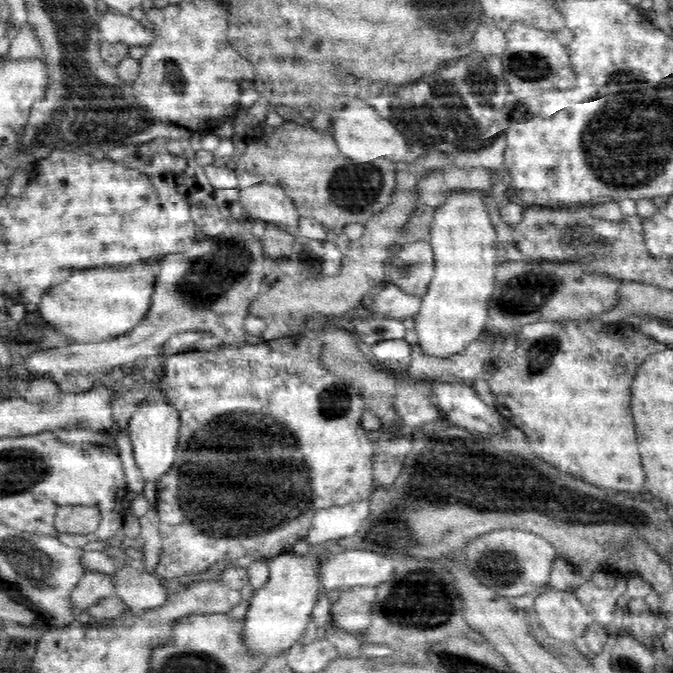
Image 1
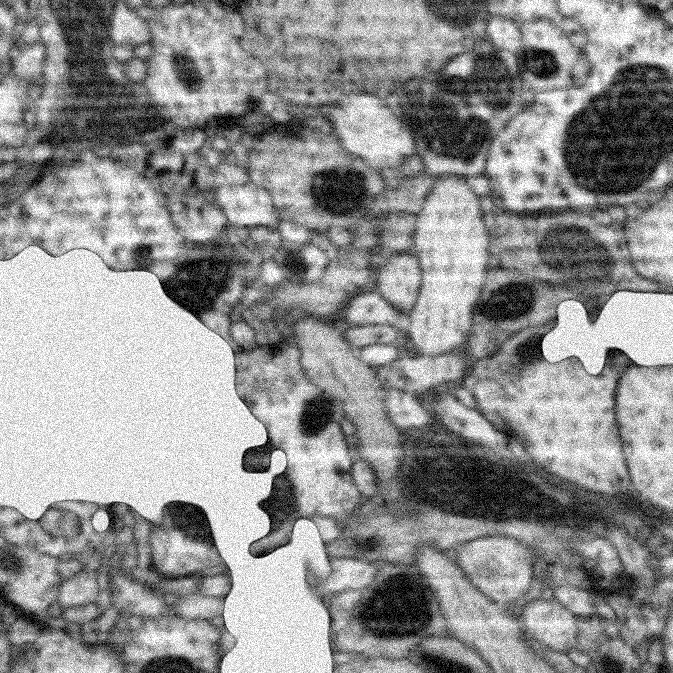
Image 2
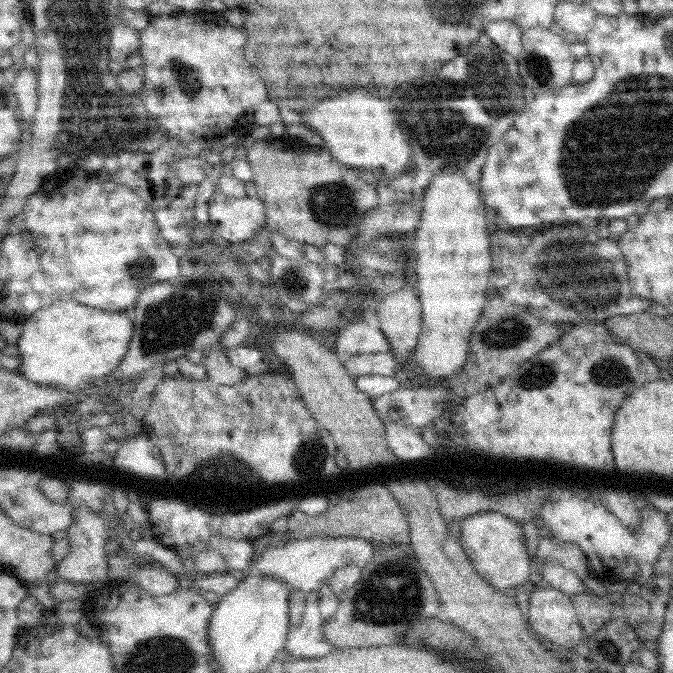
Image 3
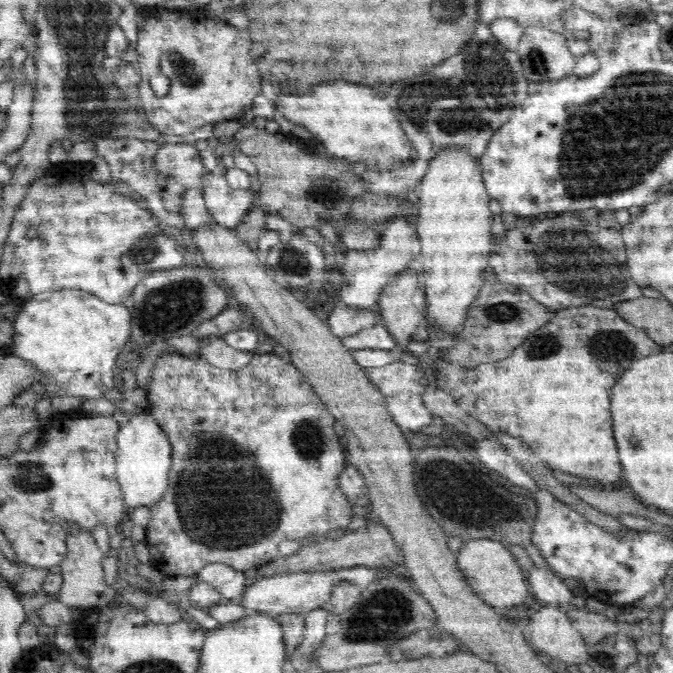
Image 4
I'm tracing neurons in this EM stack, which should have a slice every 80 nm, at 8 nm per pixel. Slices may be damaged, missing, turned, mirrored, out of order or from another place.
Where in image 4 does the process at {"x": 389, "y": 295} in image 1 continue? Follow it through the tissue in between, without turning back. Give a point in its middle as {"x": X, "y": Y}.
{"x": 344, "y": 322}

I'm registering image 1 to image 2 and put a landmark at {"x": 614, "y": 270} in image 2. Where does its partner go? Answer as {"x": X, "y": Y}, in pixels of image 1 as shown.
{"x": 626, "y": 266}

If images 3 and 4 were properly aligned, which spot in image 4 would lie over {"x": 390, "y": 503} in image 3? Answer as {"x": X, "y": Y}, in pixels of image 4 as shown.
{"x": 389, "y": 531}

